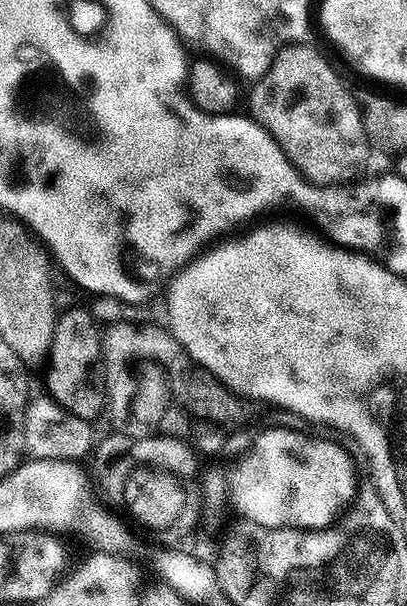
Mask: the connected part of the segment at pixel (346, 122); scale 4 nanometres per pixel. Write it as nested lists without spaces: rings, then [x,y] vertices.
[[[287,44],[278,51],[278,54],[274,57],[272,64],[268,68],[268,72],[264,72],[264,76],[253,83],[254,91],[250,94],[250,110],[248,110],[248,114],[249,117],[261,124],[261,126],[274,137],[274,142],[278,145],[279,151],[284,155],[285,161],[287,158],[287,160],[290,161],[287,163],[289,163],[293,169],[297,170],[305,181],[315,186],[341,186],[343,184],[350,184],[357,179],[354,177],[365,168],[366,161],[370,158],[370,149],[372,149],[372,143],[370,139],[367,138],[366,129],[362,123],[362,111],[358,108],[355,95],[353,93],[349,94],[349,92],[346,91],[345,84],[338,79],[337,72],[330,67],[329,60],[326,59],[320,51],[313,50],[312,47],[306,45],[307,44]]]

